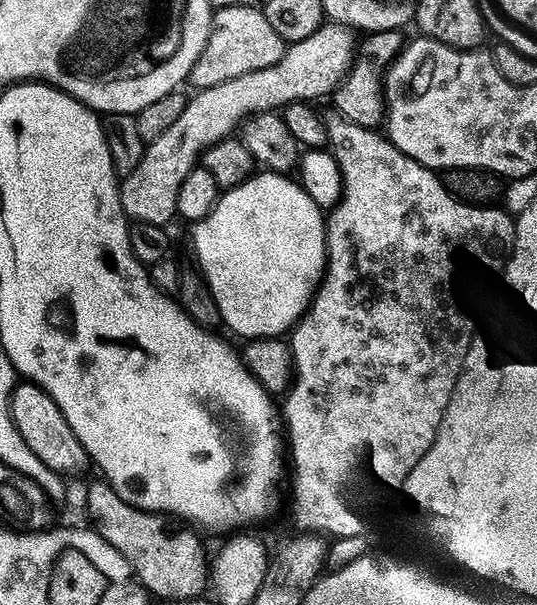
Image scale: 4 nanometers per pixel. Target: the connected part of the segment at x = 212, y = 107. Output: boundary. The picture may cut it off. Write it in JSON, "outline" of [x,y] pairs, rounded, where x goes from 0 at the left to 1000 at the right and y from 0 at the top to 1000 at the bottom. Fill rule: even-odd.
{"outline":[[[613,33],[601,35],[592,50],[566,60],[566,66],[538,71],[521,99],[514,99],[514,106],[499,112],[484,112],[484,119],[462,119],[454,126],[417,132],[417,139],[378,142],[361,152],[369,155],[356,154],[346,164],[346,175],[335,185],[335,192],[328,192],[328,198],[313,205],[313,213],[274,240],[261,271],[253,271],[253,278],[246,278],[246,284],[225,296],[227,352],[250,367],[274,367],[307,375],[309,365],[317,359],[324,360],[331,352],[330,319],[335,317],[335,304],[343,304],[343,298],[358,284],[385,243],[430,226],[445,213],[453,197],[475,185],[510,185],[538,175],[544,169],[587,165],[585,162],[600,162],[605,155],[607,160],[620,157],[622,147],[633,140],[659,106],[663,88],[659,61],[663,61],[661,51],[650,43],[635,43],[631,36]]]}

